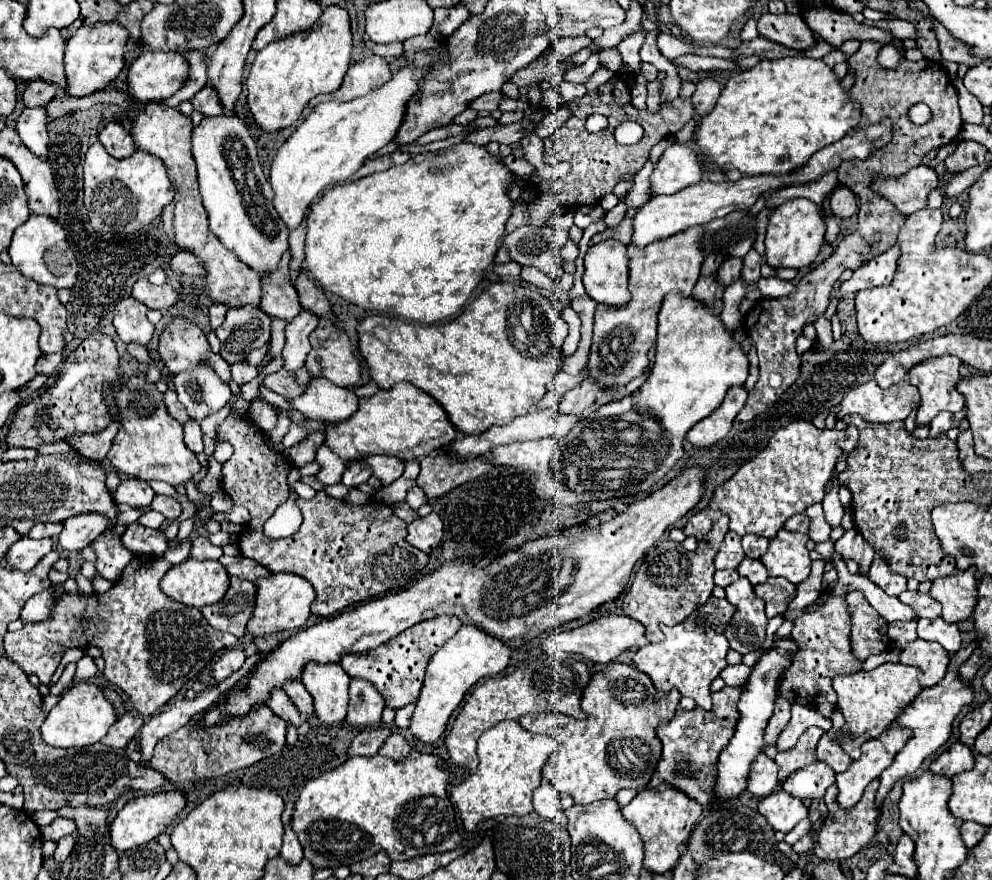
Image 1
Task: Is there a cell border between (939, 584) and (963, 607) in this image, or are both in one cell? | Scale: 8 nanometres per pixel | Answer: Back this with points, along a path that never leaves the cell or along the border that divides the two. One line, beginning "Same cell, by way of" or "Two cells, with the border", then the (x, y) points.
Same cell, by way of (949, 593)

